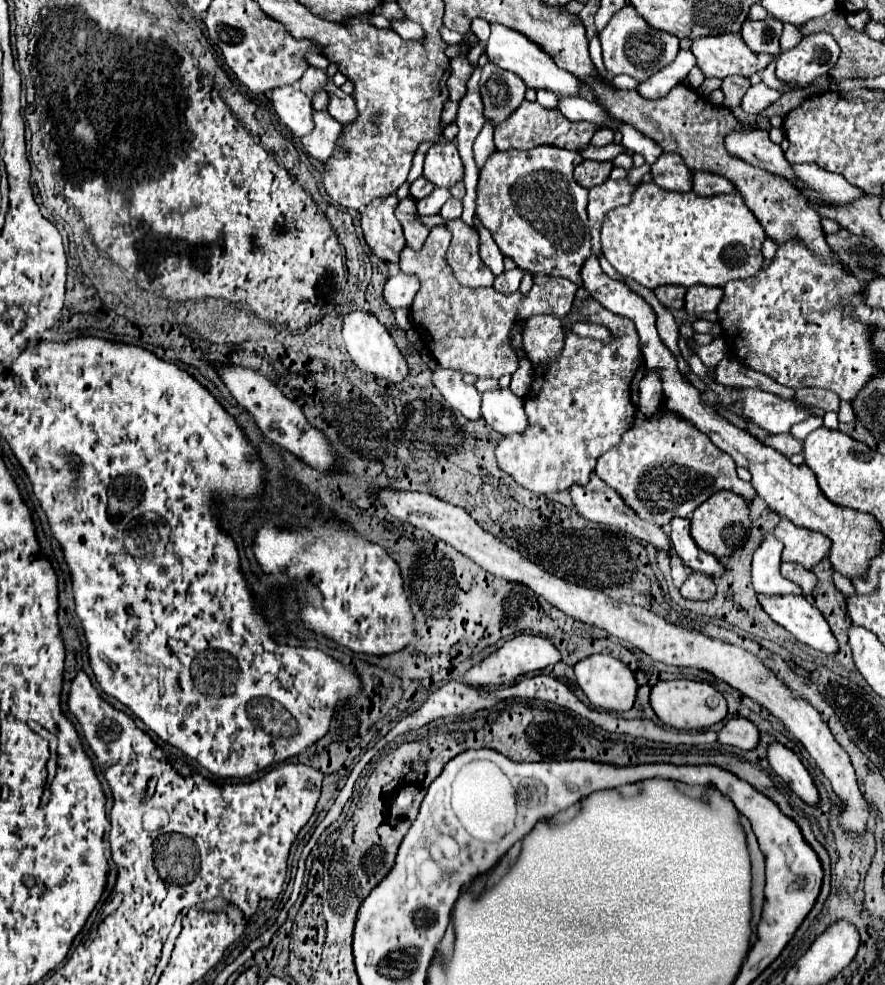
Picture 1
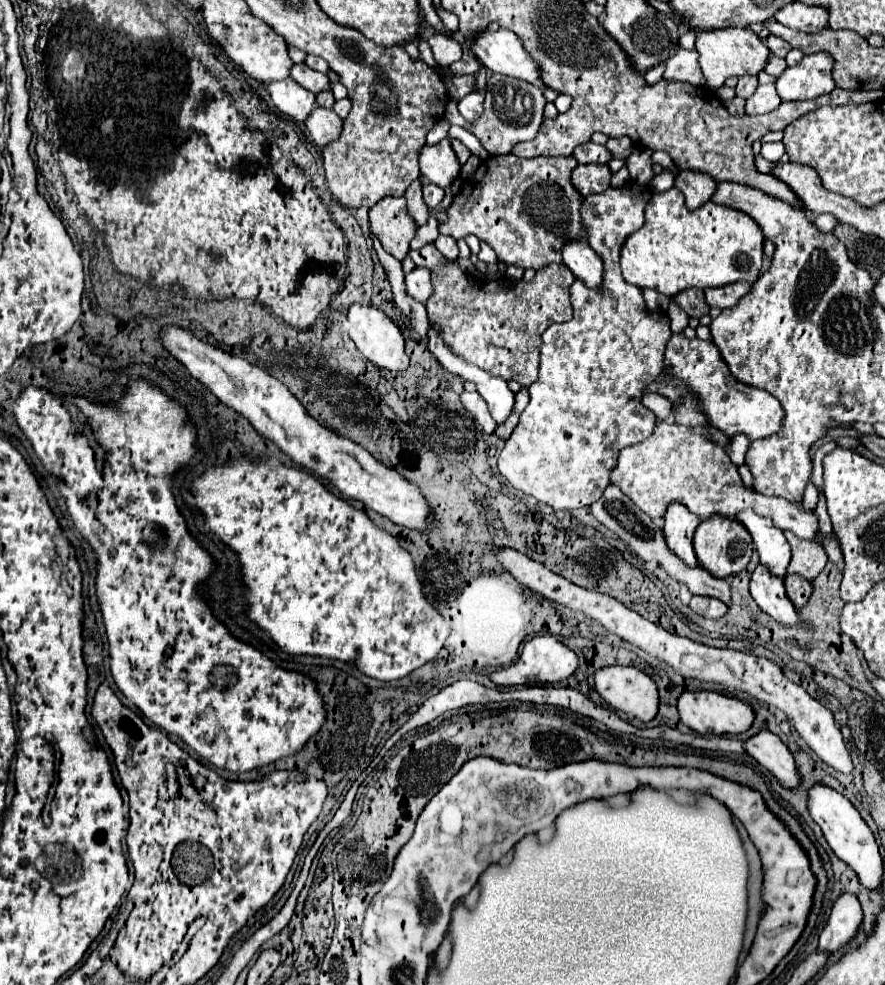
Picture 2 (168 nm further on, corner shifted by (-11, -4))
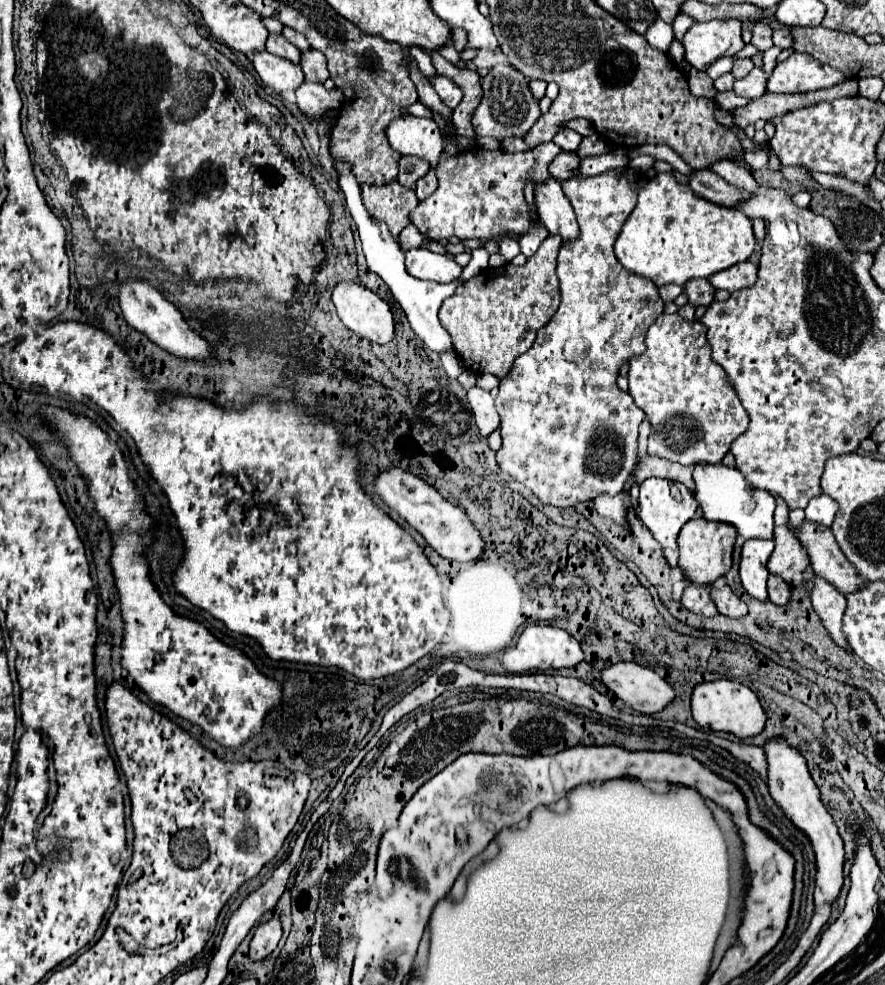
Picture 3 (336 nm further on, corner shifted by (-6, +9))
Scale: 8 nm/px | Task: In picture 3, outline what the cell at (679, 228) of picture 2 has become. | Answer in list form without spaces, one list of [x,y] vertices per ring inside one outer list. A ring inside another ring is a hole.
[[[657,174],[639,192],[639,202],[615,242],[615,256],[627,270],[649,278],[655,286],[683,286],[691,278],[709,278],[733,264],[749,260],[753,246],[751,220],[741,210],[719,208],[695,196],[673,174]]]

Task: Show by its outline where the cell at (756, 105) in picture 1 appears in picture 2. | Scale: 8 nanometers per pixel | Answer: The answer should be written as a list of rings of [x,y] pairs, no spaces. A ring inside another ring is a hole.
[[[774,83],[758,85],[756,93],[746,101],[746,113],[748,115],[764,115],[764,113],[774,111],[780,103],[782,103],[782,99],[776,93]]]

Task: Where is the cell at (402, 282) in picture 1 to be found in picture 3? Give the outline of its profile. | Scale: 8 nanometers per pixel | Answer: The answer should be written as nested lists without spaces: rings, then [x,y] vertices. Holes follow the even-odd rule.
[[[425,248],[407,252],[407,272],[421,280],[447,284],[459,278],[462,269],[463,267],[453,260],[453,256],[447,254],[435,254]]]

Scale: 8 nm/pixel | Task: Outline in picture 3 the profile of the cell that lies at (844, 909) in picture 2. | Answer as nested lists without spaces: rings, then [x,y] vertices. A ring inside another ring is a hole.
[[[773,738],[765,746],[767,762],[769,762],[769,794],[775,800],[775,804],[781,808],[781,812],[793,822],[797,830],[801,830],[815,852],[815,904],[833,904],[841,892],[843,886],[843,840],[839,836],[839,830],[829,816],[827,808],[823,806],[819,798],[819,788],[809,776],[807,764],[803,756],[787,746],[783,738]],[[839,864],[841,864],[841,874],[839,874]]]

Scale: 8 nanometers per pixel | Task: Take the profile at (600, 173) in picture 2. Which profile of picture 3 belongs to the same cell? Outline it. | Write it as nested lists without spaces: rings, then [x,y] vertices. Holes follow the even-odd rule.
[[[561,152],[559,156],[555,156],[555,160],[549,164],[549,174],[553,178],[557,178],[559,182],[565,182],[573,176],[577,176],[577,168],[579,168],[579,156],[575,152]]]

